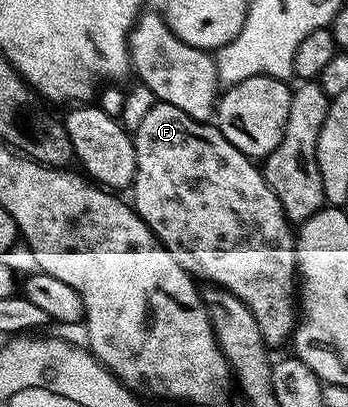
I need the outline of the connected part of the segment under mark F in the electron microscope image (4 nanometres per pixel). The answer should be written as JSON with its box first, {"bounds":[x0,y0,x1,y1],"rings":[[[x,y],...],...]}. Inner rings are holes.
{"bounds":[131,101,299,348],"rings":[[[154,101],[151,112],[147,112],[143,124],[139,124],[139,128],[132,131],[132,135],[137,171],[131,187],[131,195],[133,194],[131,205],[137,211],[137,215],[145,221],[147,228],[153,233],[153,237],[168,248],[171,256],[175,256],[175,260],[179,260],[181,267],[187,273],[192,274],[194,279],[206,278],[209,284],[214,287],[239,296],[239,300],[243,300],[243,304],[247,304],[247,308],[251,310],[251,316],[255,316],[255,324],[259,324],[259,332],[263,332],[263,340],[270,348],[277,348],[284,342],[286,345],[293,337],[295,323],[299,318],[298,311],[295,309],[295,275],[297,274],[295,230],[288,216],[283,212],[283,204],[279,204],[279,196],[275,196],[275,192],[271,192],[258,163],[243,152],[239,152],[239,148],[235,148],[235,144],[231,144],[231,140],[227,140],[227,136],[223,136],[223,132],[217,129],[212,121],[195,120],[187,112],[183,112],[183,108],[175,108],[175,104]]]}

